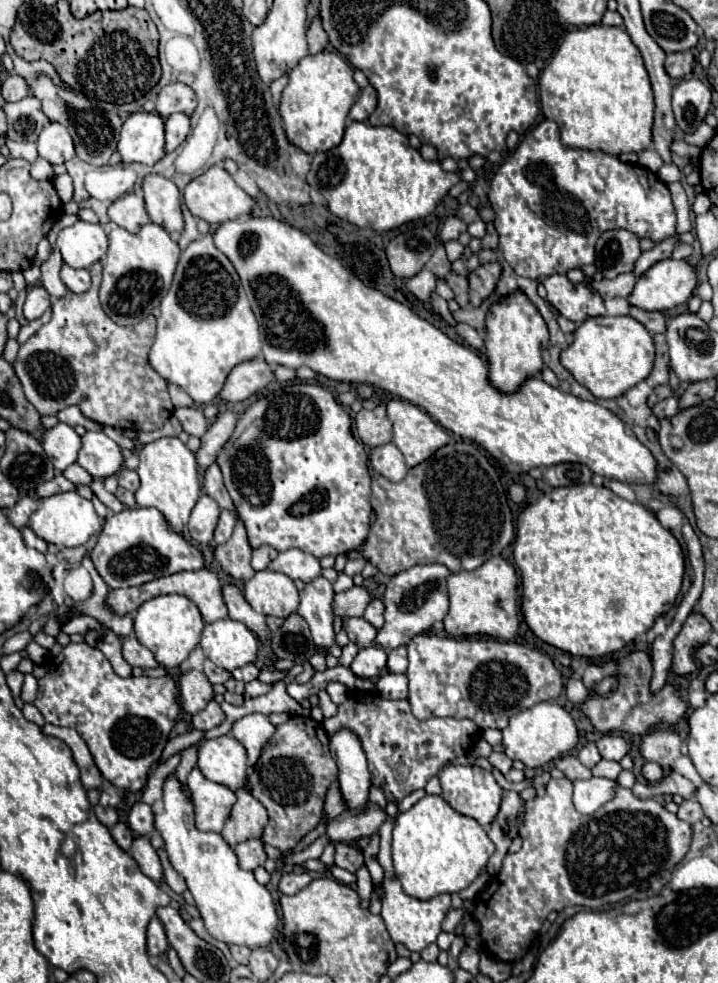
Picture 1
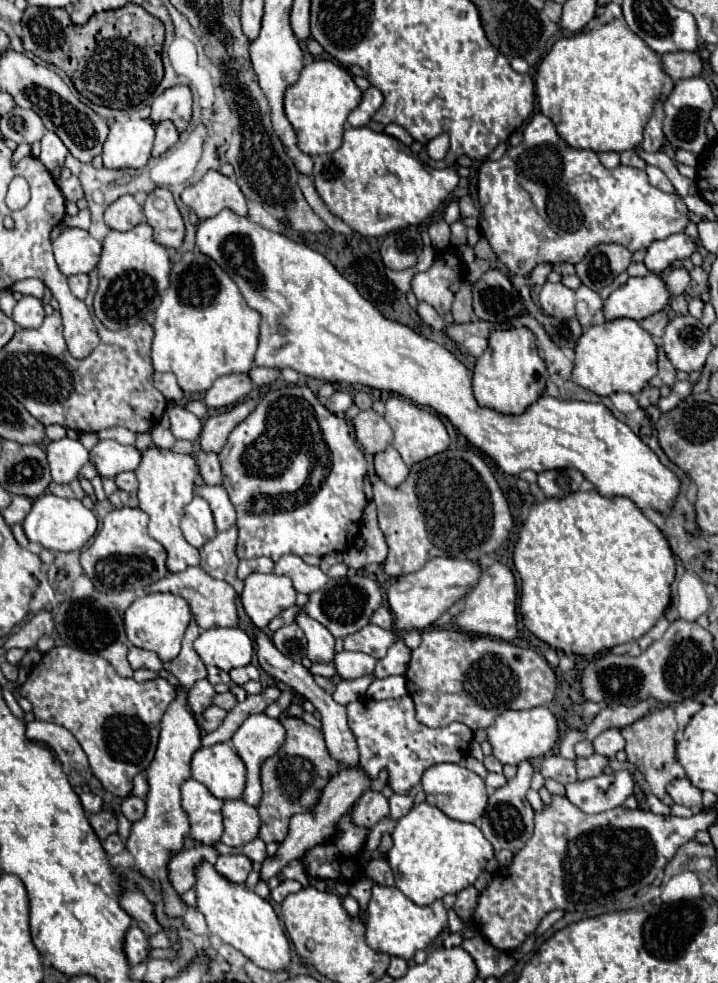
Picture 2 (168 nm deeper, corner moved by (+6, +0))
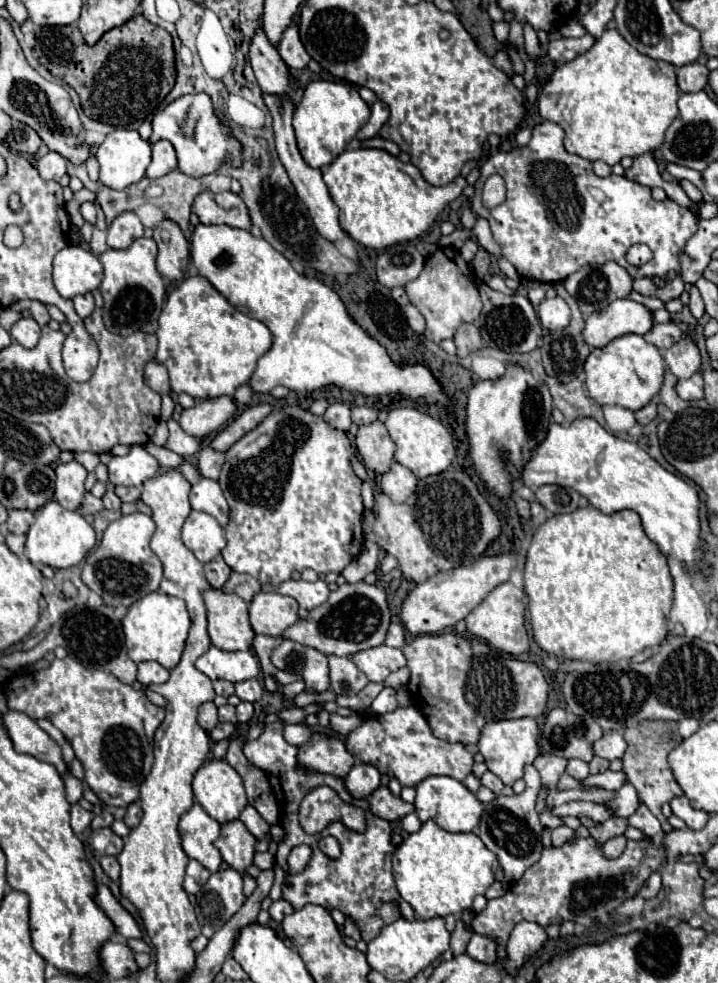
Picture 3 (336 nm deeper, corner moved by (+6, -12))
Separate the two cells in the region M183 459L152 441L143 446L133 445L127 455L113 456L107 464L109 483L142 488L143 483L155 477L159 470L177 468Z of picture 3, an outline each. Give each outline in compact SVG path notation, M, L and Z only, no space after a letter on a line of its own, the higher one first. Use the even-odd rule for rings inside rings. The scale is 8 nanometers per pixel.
M152 441L143 446L148 453L151 453L152 457L156 458L163 470L179 467L184 459L181 455L174 453L174 451L170 451L170 449L167 449L163 445L156 445Z
M133 445L127 455L124 456L113 456L110 462L107 464L109 483L112 486L133 486L133 487L143 487L143 483L146 480L151 480L155 477L159 470L161 470L160 463L155 457L152 457L151 453L146 451L145 447L142 445Z

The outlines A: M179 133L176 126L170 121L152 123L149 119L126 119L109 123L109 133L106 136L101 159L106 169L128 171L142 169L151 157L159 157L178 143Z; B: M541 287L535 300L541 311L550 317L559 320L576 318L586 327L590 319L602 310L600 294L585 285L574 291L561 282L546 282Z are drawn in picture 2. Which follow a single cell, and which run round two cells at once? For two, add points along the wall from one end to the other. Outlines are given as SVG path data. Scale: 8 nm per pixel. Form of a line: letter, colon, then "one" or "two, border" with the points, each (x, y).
A: two, border (155, 123), (153, 125), (154, 140), (150, 151), (151, 156)
B: one

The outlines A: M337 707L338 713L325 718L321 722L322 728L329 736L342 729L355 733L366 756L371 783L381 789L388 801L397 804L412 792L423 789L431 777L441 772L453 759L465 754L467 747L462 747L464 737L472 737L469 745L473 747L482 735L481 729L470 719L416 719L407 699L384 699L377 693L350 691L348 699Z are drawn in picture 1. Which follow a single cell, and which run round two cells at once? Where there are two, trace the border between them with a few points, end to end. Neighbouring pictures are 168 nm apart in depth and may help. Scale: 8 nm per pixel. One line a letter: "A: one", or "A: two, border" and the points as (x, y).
A: one

